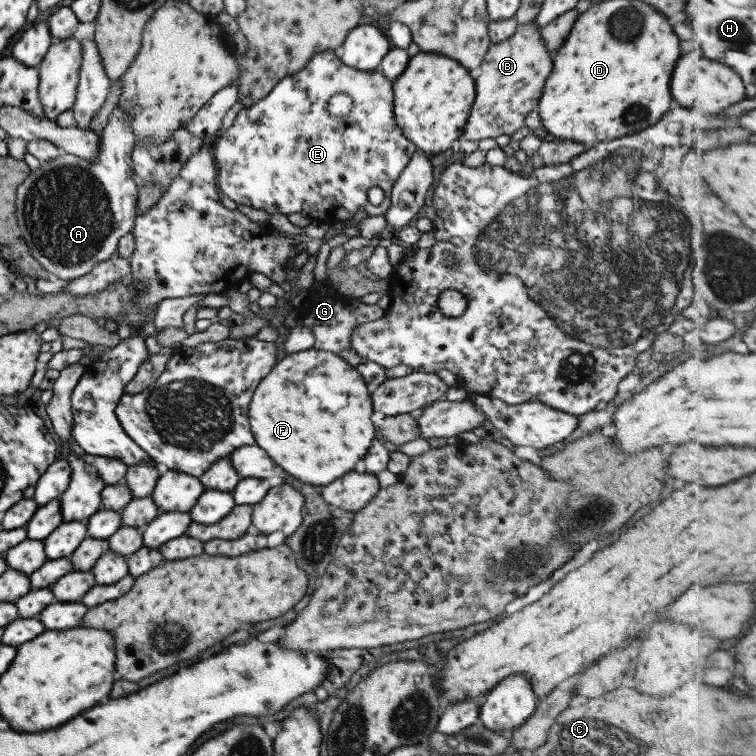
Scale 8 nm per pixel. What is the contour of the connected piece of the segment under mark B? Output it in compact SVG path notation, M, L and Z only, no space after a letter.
M533 23L517 24L515 32L497 44L487 46L481 60L480 74L474 80L475 96L462 134L465 139L478 141L510 135L524 126L525 114L537 106L545 80L552 70L553 54L541 44L539 26Z

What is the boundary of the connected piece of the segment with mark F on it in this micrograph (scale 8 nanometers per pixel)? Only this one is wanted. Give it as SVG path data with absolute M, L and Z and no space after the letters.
M309 348L285 355L271 367L263 380L255 387L247 407L246 416L254 445L263 448L267 456L279 464L287 474L299 483L323 487L351 471L353 464L361 460L375 439L369 416L373 412L370 392L360 374L339 356Z

